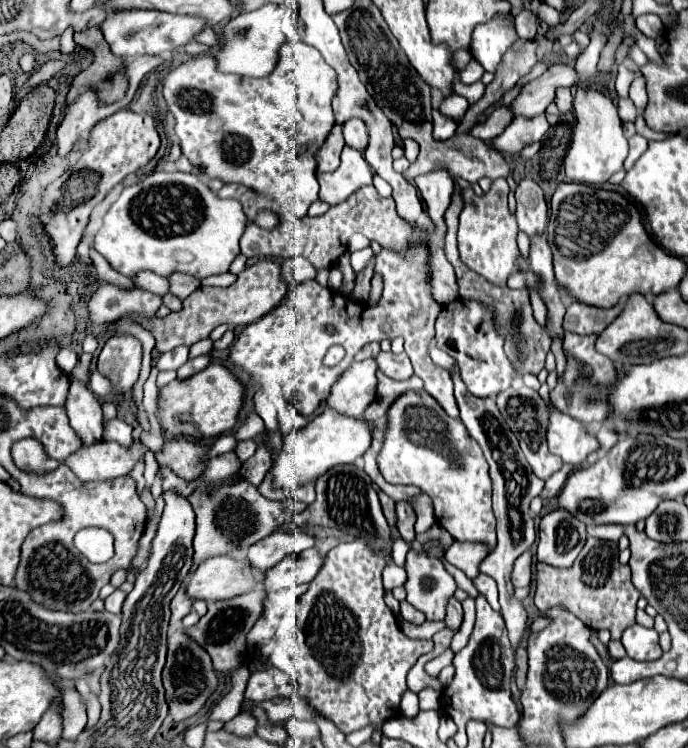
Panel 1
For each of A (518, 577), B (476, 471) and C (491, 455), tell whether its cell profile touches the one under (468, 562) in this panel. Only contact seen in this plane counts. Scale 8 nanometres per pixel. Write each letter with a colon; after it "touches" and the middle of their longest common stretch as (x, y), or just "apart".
A: apart
B: touches (474, 542)
C: touches (482, 560)

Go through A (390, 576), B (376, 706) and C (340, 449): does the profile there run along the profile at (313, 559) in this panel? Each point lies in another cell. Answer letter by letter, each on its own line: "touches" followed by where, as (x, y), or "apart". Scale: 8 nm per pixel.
A: apart
B: touches (318, 571)
C: apart

